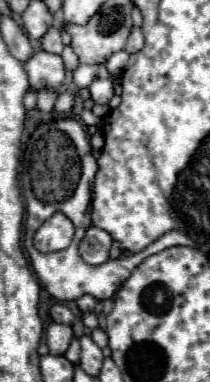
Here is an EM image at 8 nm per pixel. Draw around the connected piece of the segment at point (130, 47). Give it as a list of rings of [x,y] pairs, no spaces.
[[[134,26],[134,28],[132,28],[132,32],[130,32],[130,36],[128,36],[128,42],[126,42],[126,52],[128,52],[128,54],[134,54],[134,52],[142,50],[142,46],[144,46],[142,30]]]

